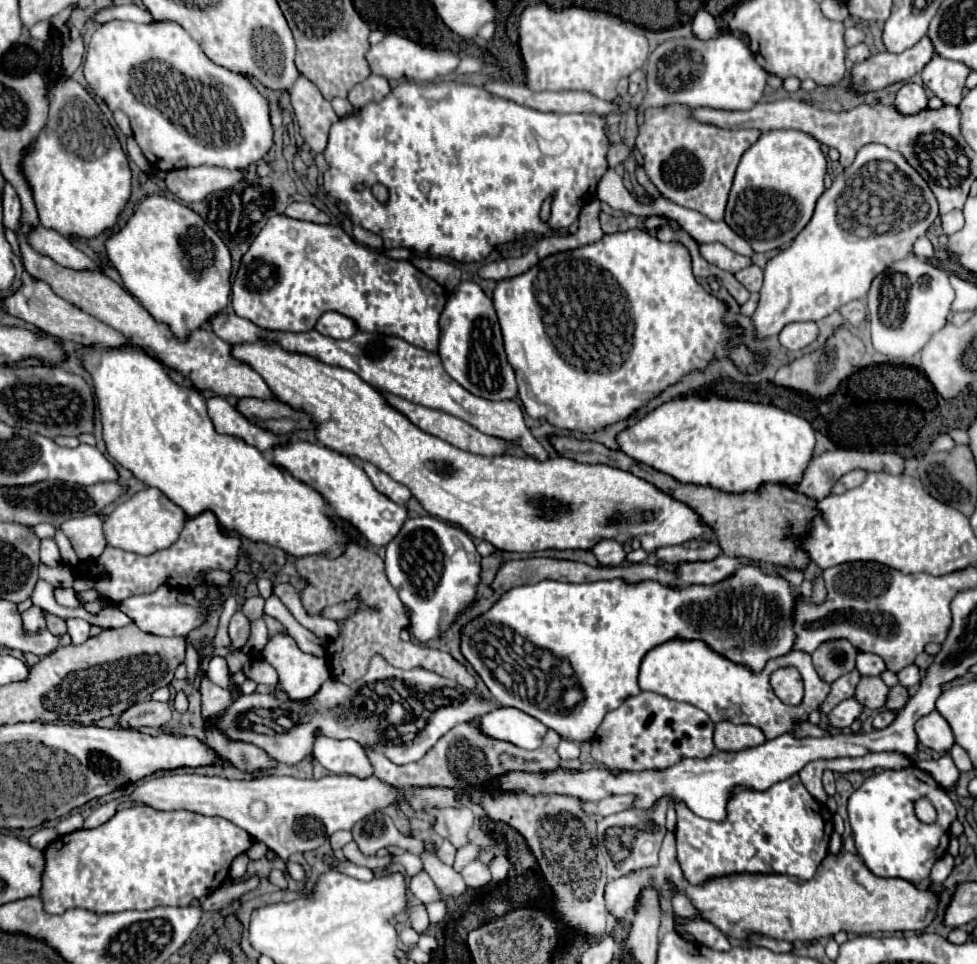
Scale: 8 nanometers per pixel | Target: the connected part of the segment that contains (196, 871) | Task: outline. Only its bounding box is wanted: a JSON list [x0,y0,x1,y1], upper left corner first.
[42,804,252,914]

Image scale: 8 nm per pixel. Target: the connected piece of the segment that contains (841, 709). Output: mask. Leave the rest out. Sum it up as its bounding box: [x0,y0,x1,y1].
[830,698,864,728]

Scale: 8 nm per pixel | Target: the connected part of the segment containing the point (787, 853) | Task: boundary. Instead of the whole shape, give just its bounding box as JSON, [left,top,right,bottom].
[676,776,832,884]

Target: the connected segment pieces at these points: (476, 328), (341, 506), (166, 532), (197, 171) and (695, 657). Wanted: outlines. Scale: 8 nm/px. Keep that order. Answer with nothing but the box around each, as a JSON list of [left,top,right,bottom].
[[438,282,516,400],[274,442,408,546],[104,486,186,556],[166,166,248,202],[640,640,830,738]]

